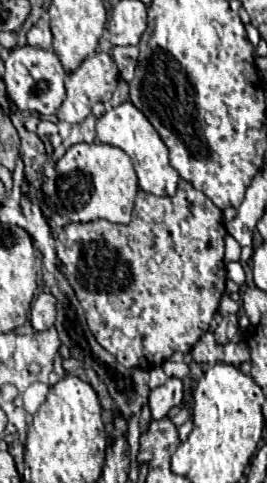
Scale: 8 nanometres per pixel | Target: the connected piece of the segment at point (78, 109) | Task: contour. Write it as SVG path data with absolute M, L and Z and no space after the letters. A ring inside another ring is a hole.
M97 52L93 56L89 56L75 72L71 72L65 78L65 88L67 88L67 98L61 104L57 116L61 122L83 122L89 114L93 104L97 102L109 102L113 90L117 88L117 64L113 62L113 58L107 52Z

